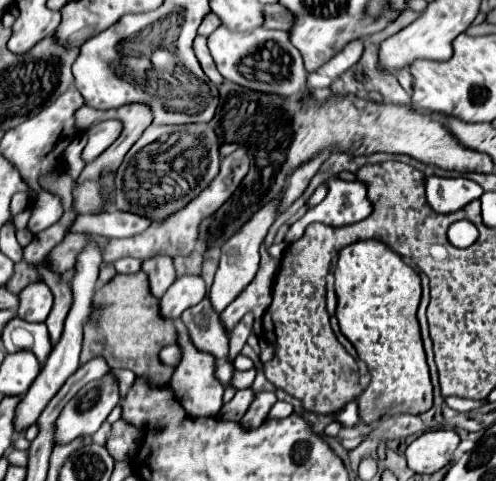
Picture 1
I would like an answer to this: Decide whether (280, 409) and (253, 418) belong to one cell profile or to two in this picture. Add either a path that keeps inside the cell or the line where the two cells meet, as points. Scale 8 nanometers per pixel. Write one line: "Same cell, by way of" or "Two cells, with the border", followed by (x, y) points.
Two cells, with the border (266, 421), (269, 412), (271, 411), (271, 408), (273, 408), (273, 404), (275, 404), (275, 402), (278, 401)

